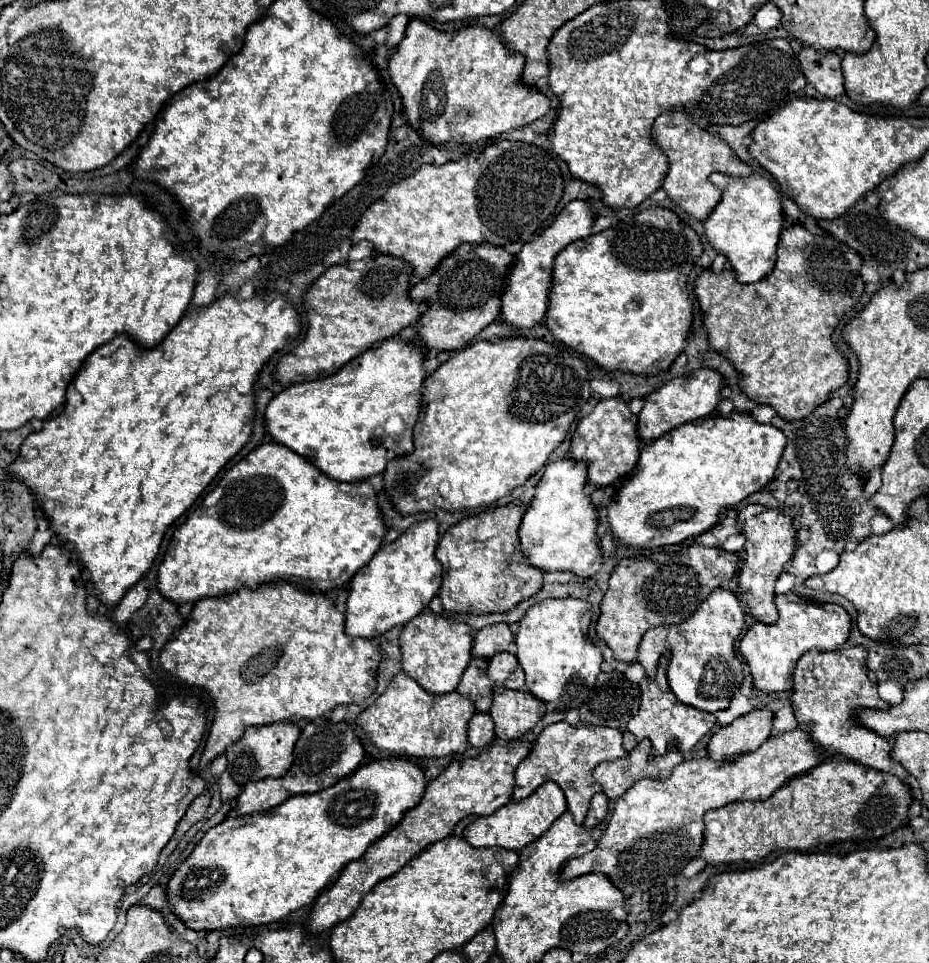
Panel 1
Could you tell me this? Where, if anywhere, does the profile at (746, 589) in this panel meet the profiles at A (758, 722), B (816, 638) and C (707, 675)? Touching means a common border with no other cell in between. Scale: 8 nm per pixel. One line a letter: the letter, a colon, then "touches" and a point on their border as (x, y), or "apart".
A: apart
B: touches (777, 613)
C: touches (740, 600)

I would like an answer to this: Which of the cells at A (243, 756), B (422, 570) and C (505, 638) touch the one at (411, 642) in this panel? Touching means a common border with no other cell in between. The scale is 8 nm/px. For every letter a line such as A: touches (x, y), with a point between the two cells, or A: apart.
A: apart
B: touches (415, 616)
C: touches (472, 644)

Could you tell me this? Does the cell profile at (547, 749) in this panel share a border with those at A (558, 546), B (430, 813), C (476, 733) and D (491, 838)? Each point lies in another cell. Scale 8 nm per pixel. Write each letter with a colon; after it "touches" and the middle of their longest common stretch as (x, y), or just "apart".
A: apart
B: touches (516, 769)
C: apart
D: touches (543, 784)

